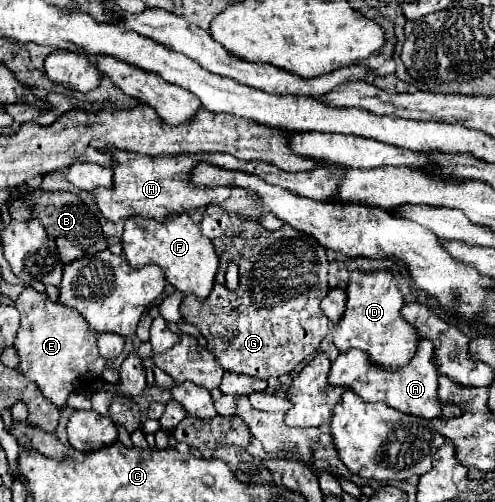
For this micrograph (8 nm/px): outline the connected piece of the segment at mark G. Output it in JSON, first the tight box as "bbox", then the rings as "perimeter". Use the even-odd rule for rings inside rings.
{"bbox":[180,205,330,379],"perimeter":[[[208,205],[208,207],[206,207],[206,213],[204,213],[204,219],[202,219],[200,229],[202,229],[202,233],[212,241],[216,255],[220,255],[220,265],[218,265],[214,289],[212,289],[212,293],[210,293],[208,299],[196,299],[196,297],[192,297],[192,295],[190,295],[190,297],[186,295],[186,297],[182,299],[182,305],[180,305],[180,315],[182,315],[182,319],[184,319],[186,323],[194,325],[194,327],[206,337],[206,341],[208,341],[206,349],[216,355],[216,359],[218,359],[218,363],[224,367],[224,371],[244,373],[244,375],[260,377],[260,379],[268,379],[268,377],[272,377],[272,375],[274,375],[274,377],[280,377],[280,375],[292,373],[308,355],[316,353],[316,349],[320,347],[322,339],[324,339],[324,337],[328,335],[328,331],[330,331],[330,329],[328,329],[328,319],[326,319],[326,315],[324,315],[322,309],[320,309],[320,301],[322,301],[322,299],[326,297],[326,293],[328,293],[328,265],[330,265],[330,261],[328,261],[328,257],[326,257],[326,249],[320,247],[320,243],[316,243],[310,235],[303,235],[288,225],[284,225],[274,232],[269,231],[266,227],[262,227],[260,223],[244,221],[244,219],[240,219],[235,213],[226,211],[226,209],[218,207],[218,205]],[[230,261],[238,265],[238,281],[240,281],[240,283],[238,283],[236,289],[226,289],[224,273],[226,273],[226,267],[228,267]]]}

